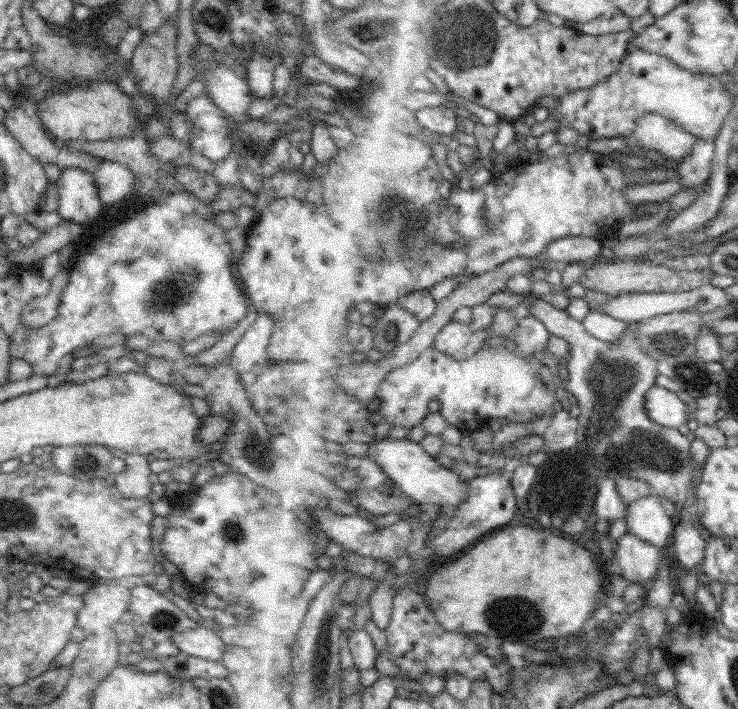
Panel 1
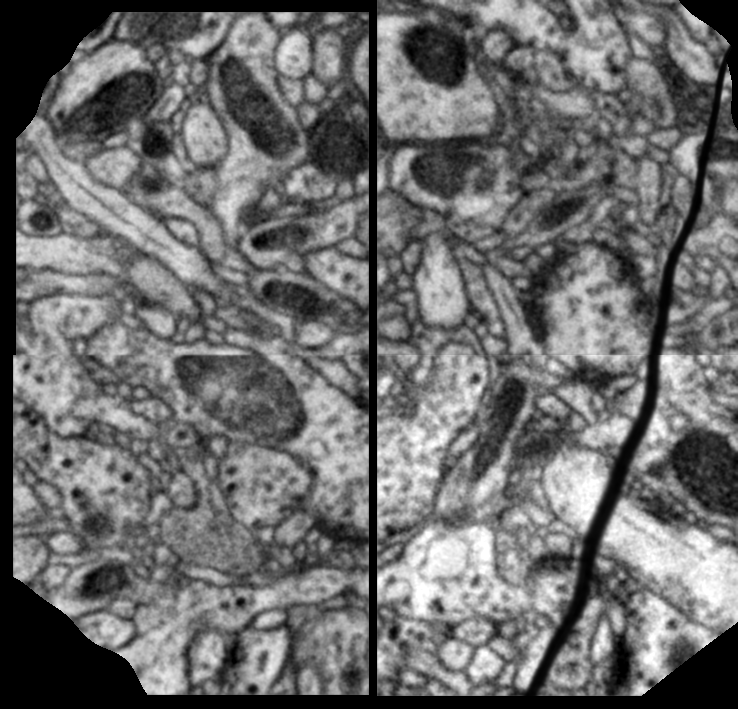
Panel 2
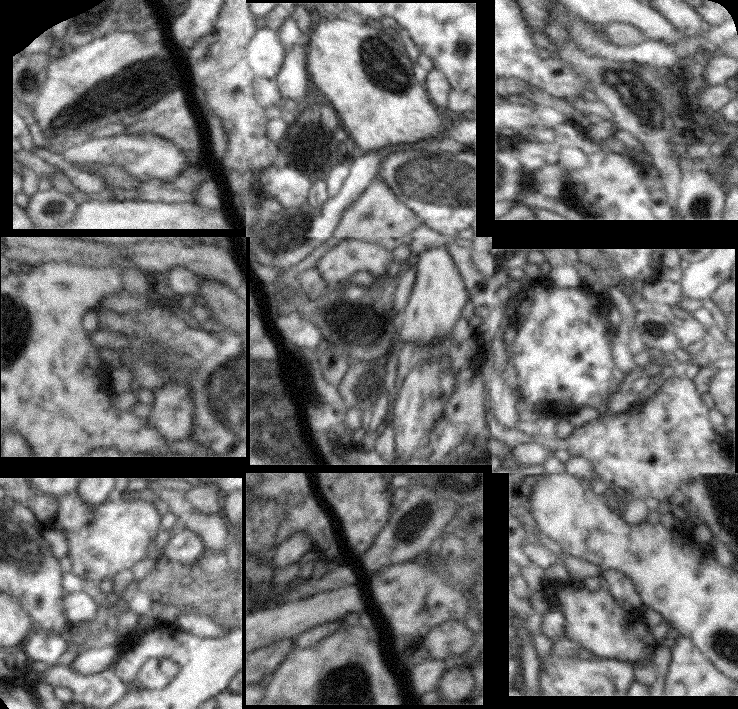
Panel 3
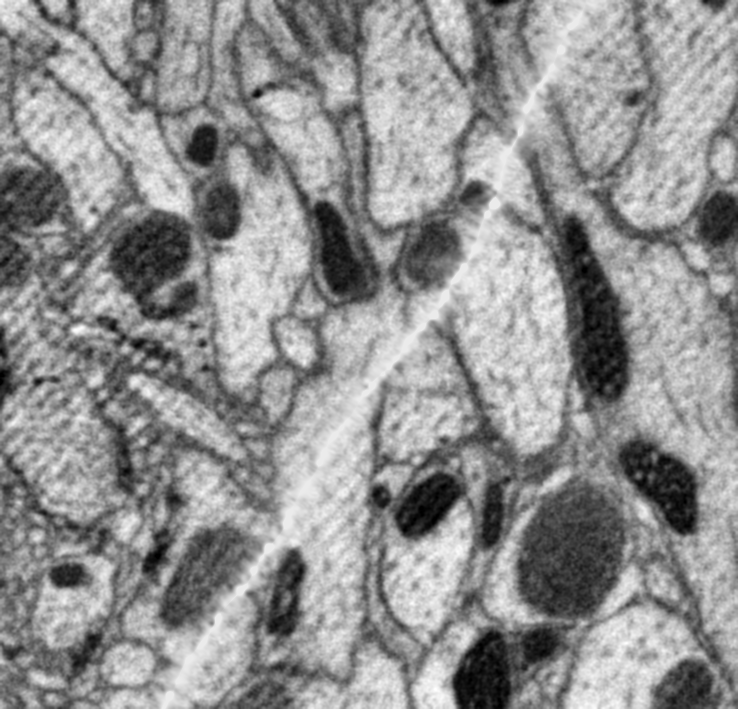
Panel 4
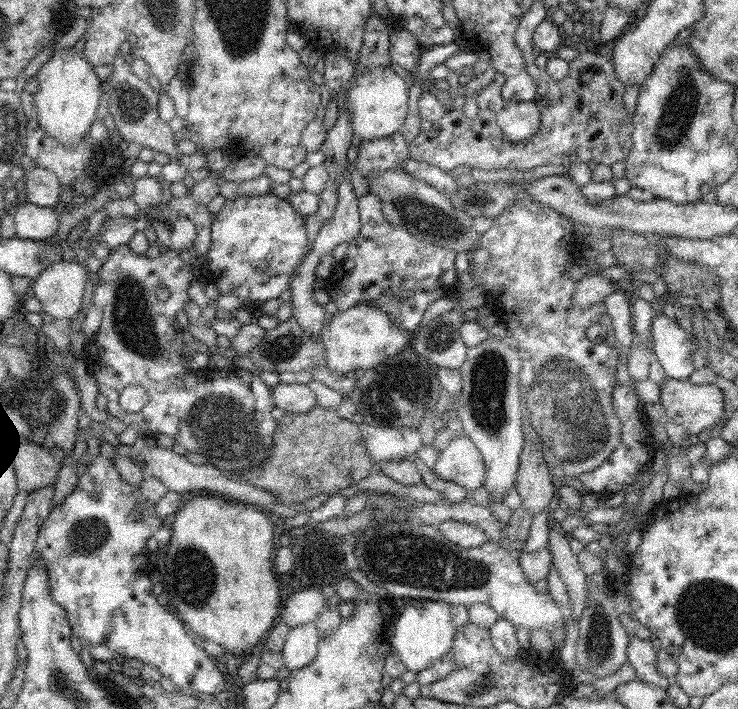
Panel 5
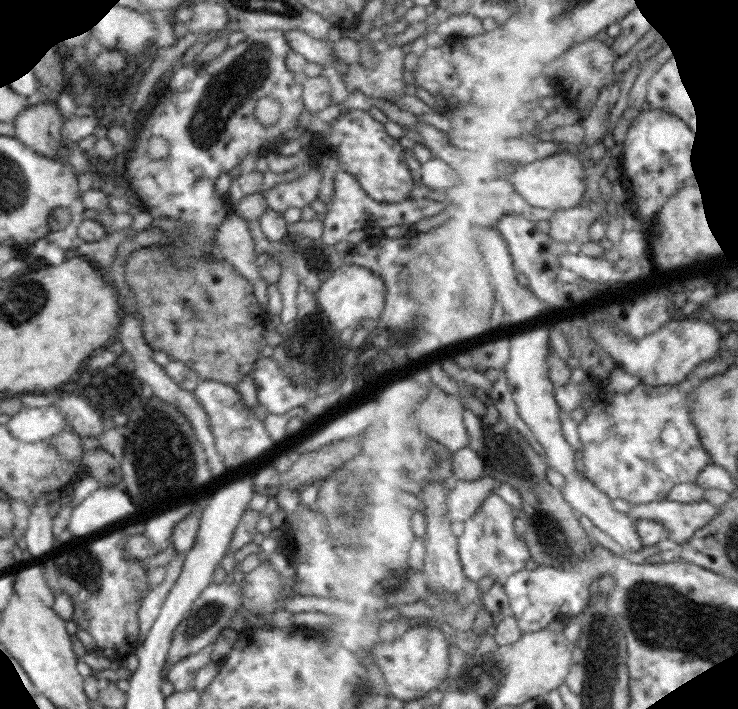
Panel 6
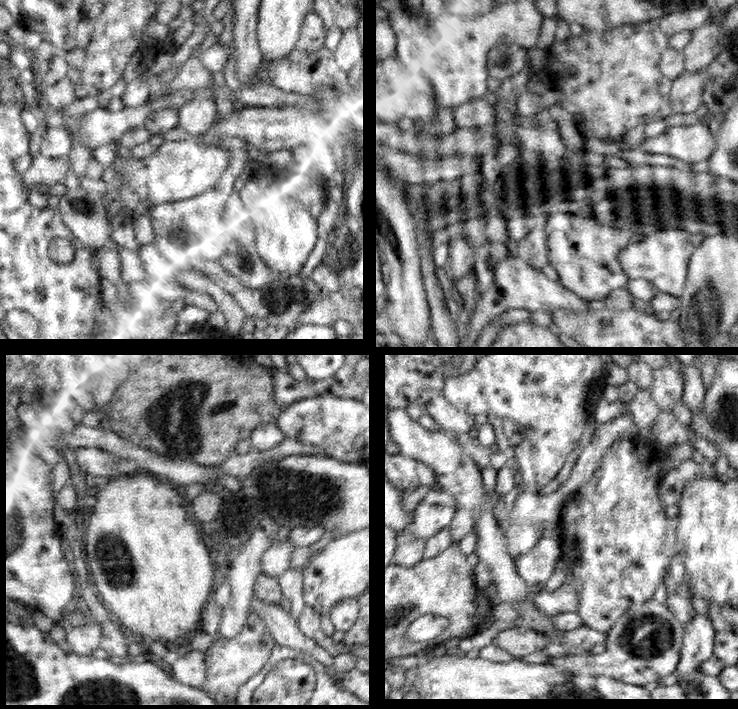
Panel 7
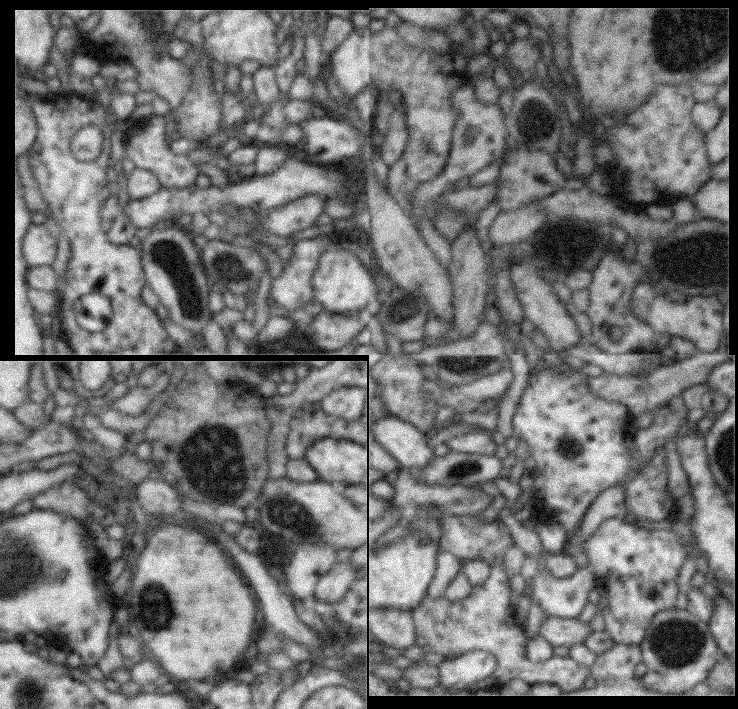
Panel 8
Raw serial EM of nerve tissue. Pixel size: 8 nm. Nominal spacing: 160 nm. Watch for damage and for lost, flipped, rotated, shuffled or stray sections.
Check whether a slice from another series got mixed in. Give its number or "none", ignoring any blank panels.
4

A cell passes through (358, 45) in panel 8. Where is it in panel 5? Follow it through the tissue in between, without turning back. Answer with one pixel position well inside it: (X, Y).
(378, 99)

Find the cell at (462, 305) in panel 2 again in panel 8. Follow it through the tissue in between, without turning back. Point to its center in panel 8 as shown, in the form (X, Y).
(343, 287)

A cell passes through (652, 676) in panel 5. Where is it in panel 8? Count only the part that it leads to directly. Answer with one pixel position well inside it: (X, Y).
(566, 597)

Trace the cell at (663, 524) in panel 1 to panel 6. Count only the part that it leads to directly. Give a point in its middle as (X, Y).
(30, 425)

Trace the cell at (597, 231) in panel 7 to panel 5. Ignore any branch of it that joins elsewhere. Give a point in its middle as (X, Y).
(671, 342)

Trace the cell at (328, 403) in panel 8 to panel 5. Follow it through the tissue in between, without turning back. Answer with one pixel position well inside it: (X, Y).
(384, 445)

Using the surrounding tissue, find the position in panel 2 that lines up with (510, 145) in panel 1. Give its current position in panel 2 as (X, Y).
(135, 416)

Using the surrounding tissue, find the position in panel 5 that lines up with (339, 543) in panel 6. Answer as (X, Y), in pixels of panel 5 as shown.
(600, 453)

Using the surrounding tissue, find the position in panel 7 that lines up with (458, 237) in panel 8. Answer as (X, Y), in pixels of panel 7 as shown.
(422, 174)

